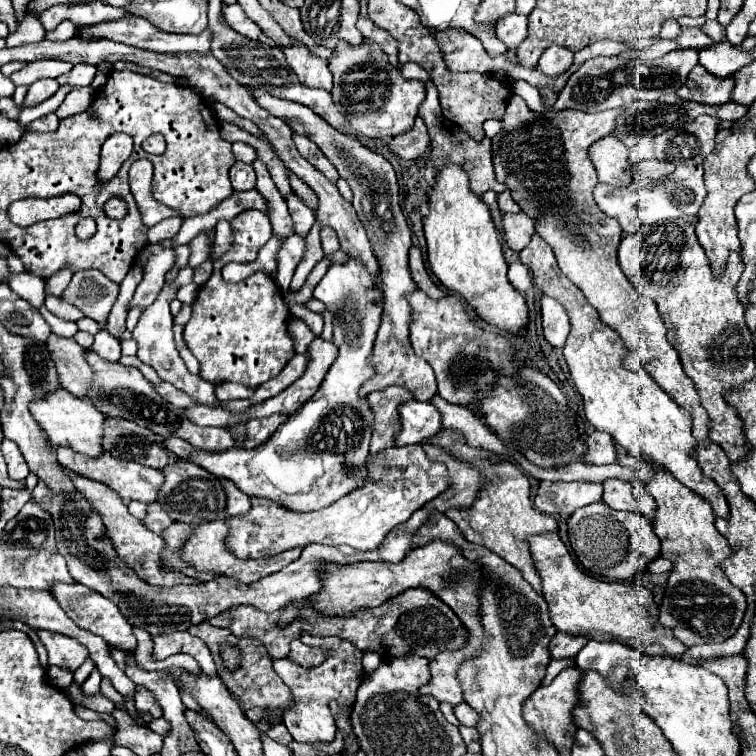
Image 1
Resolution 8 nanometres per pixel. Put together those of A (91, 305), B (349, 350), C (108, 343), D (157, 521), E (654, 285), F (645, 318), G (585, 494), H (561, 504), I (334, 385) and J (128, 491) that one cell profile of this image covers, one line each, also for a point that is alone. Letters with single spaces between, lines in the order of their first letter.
A
B I
C
D
E
F
G H
J

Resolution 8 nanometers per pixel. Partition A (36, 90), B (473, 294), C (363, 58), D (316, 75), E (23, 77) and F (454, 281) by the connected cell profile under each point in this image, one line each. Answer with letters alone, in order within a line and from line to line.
A
B F
C
D
E

